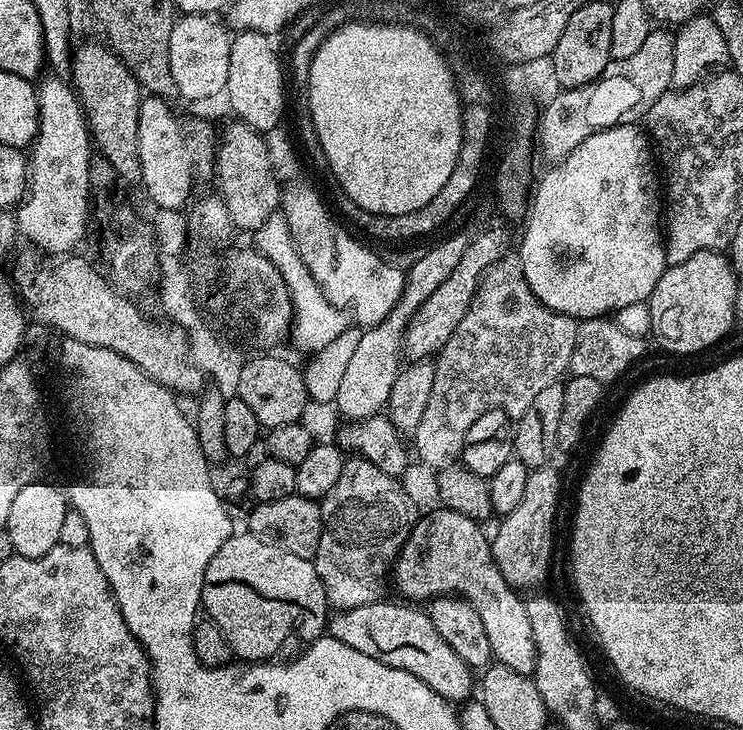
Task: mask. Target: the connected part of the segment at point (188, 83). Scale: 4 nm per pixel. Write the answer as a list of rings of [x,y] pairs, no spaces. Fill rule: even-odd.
[[[184,14],[179,17],[173,23],[172,29],[170,30],[170,50],[168,51],[168,57],[170,58],[170,74],[174,78],[176,83],[176,92],[179,95],[184,95],[188,100],[208,100],[211,96],[216,96],[225,91],[228,87],[228,71],[230,70],[230,50],[232,49],[232,36],[230,35],[229,29],[225,27],[223,23],[221,25],[218,21],[219,19],[213,18],[208,14]]]

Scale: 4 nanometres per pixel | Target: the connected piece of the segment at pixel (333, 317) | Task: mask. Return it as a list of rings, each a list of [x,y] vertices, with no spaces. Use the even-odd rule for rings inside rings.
[[[274,215],[261,228],[257,228],[254,239],[256,239],[257,246],[260,247],[259,255],[267,258],[280,271],[280,277],[284,279],[284,284],[288,288],[292,299],[290,341],[292,340],[293,346],[301,348],[306,352],[305,354],[313,354],[329,346],[330,342],[334,341],[334,338],[338,338],[345,330],[346,317],[324,297],[318,282],[314,282],[310,270],[306,270],[306,262],[302,262],[302,258],[294,246],[290,226],[286,226],[283,215]]]

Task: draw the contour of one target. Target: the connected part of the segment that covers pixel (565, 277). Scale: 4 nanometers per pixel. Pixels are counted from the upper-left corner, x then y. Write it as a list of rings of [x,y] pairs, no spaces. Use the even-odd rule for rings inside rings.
[[[619,124],[613,128],[603,128],[600,132],[590,134],[586,142],[582,142],[569,154],[565,160],[553,163],[552,168],[540,180],[540,185],[535,185],[530,196],[530,211],[527,213],[528,229],[520,240],[518,255],[524,264],[526,282],[530,290],[542,301],[547,308],[558,314],[571,316],[573,320],[592,320],[595,316],[607,317],[615,314],[623,307],[633,306],[634,303],[645,303],[651,296],[654,286],[658,286],[658,278],[662,278],[665,270],[664,242],[662,235],[662,184],[658,179],[658,164],[654,159],[654,148],[649,137],[643,131],[639,132],[636,124]]]

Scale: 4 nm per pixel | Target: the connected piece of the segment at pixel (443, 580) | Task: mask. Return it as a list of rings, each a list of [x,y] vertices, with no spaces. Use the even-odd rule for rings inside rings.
[[[440,506],[437,512],[428,512],[417,519],[412,533],[406,538],[396,555],[396,562],[390,569],[391,579],[396,579],[396,588],[403,599],[408,602],[428,602],[433,598],[455,594],[463,598],[467,604],[478,610],[478,618],[482,618],[482,626],[486,626],[486,638],[490,638],[490,650],[495,663],[504,664],[514,674],[532,676],[536,670],[536,647],[534,646],[534,630],[530,630],[530,614],[526,614],[526,606],[521,593],[502,578],[502,570],[498,570],[496,559],[492,557],[492,545],[489,537],[479,523],[466,514],[458,514],[454,510]]]

